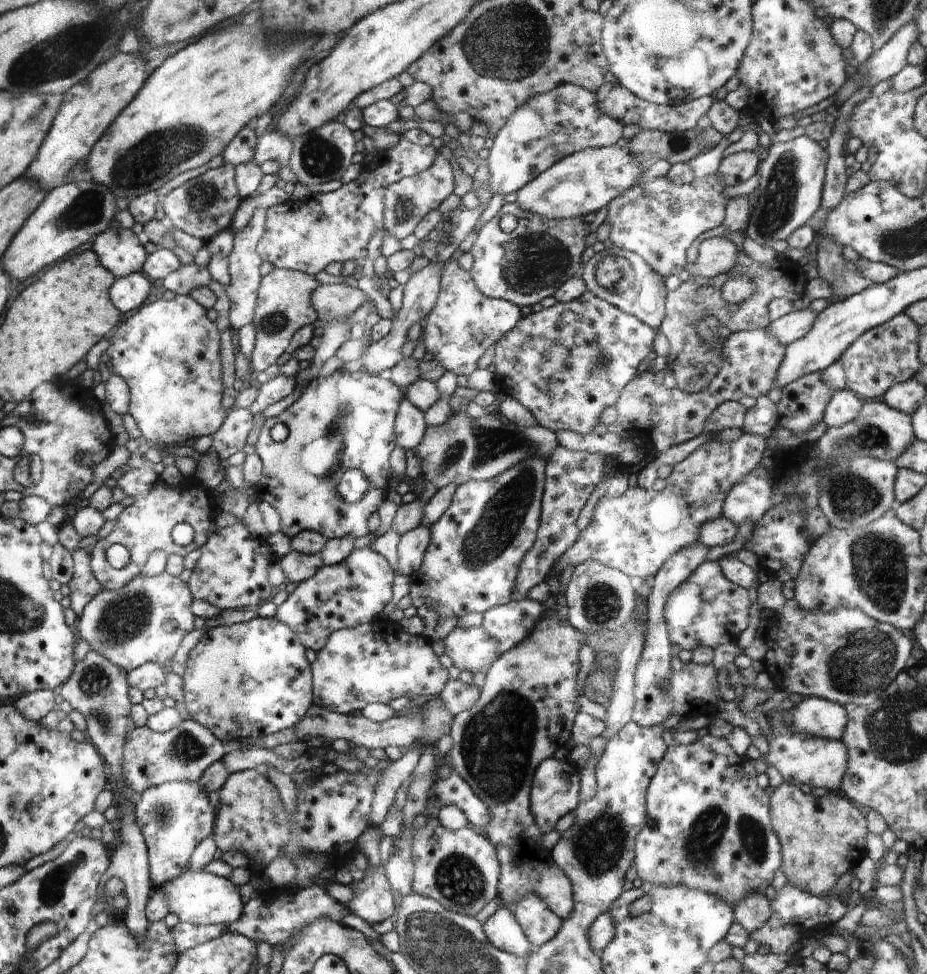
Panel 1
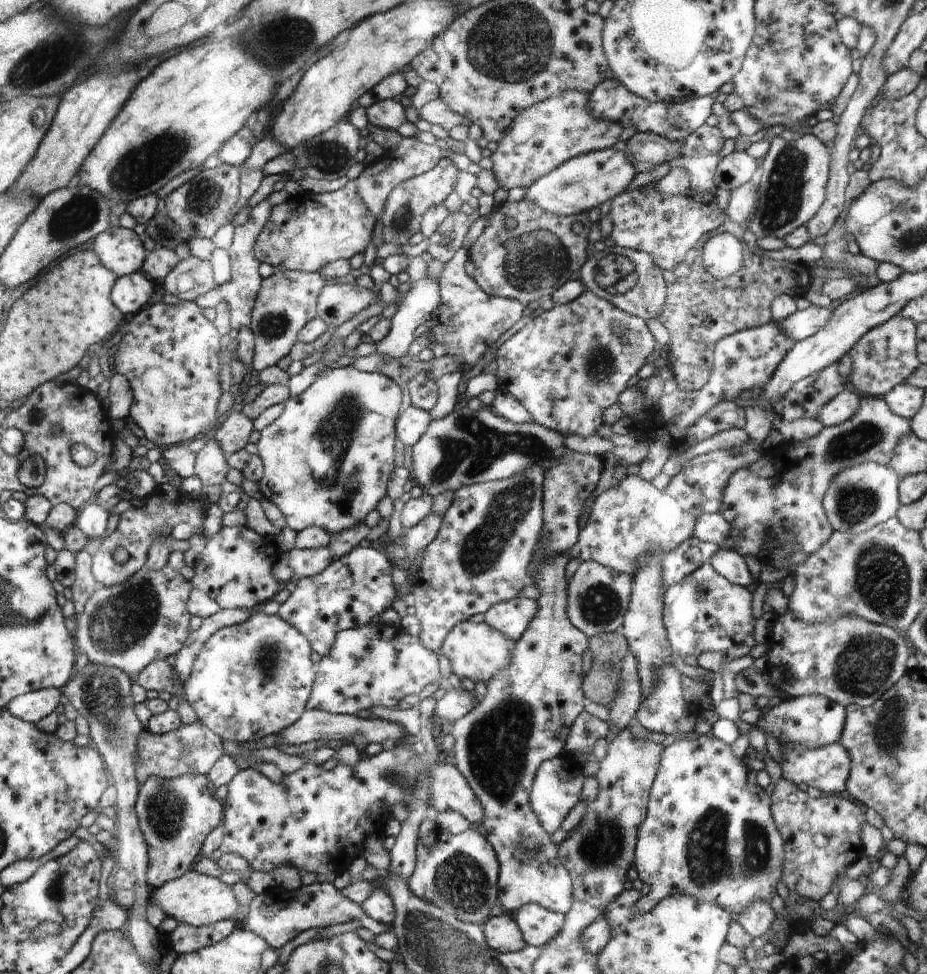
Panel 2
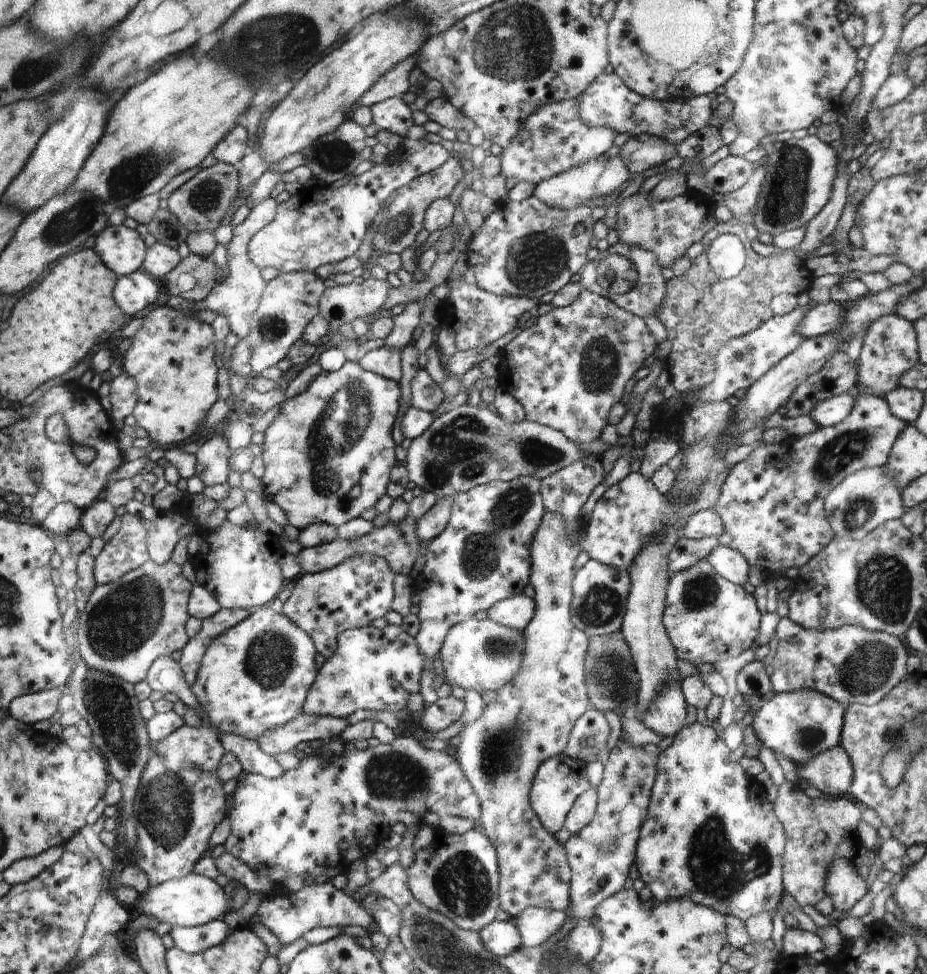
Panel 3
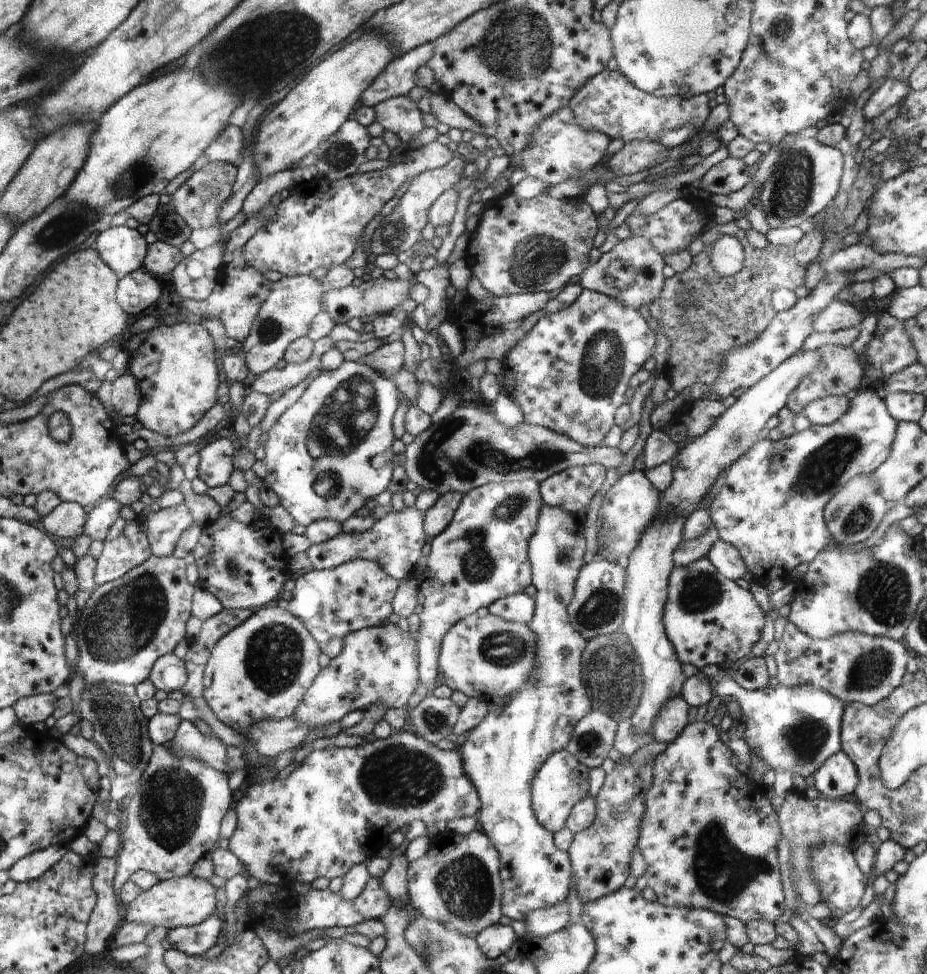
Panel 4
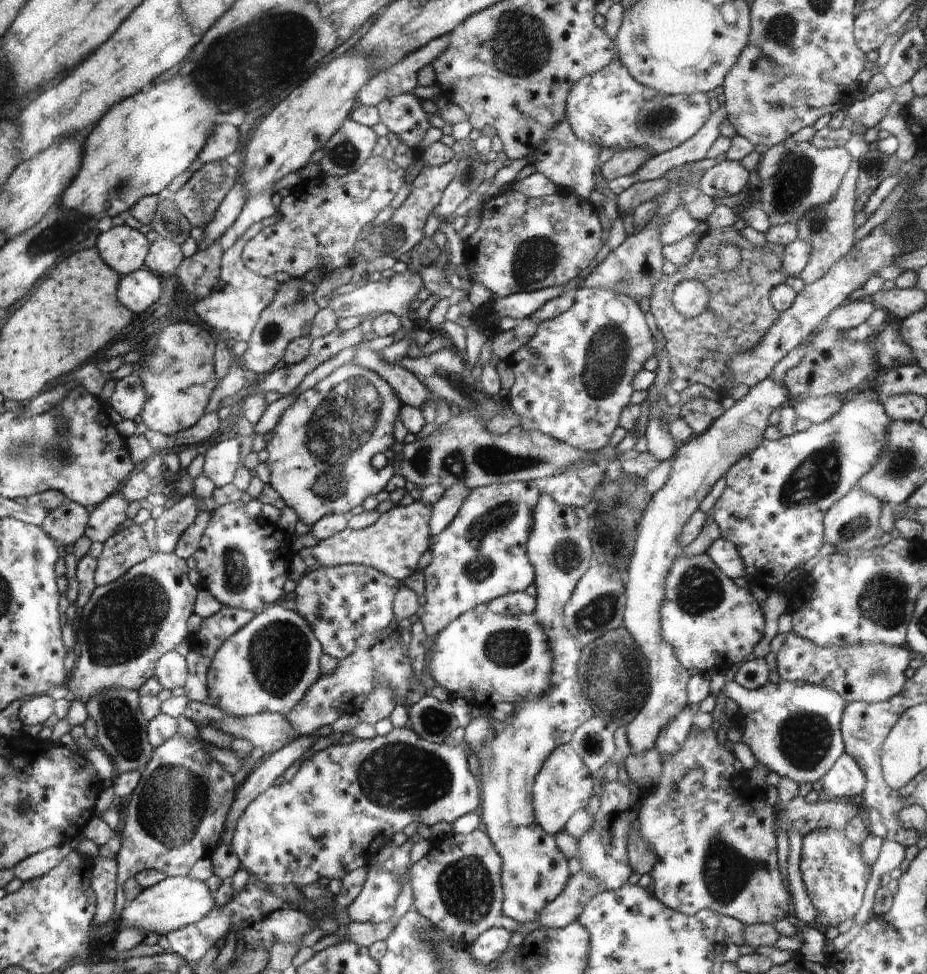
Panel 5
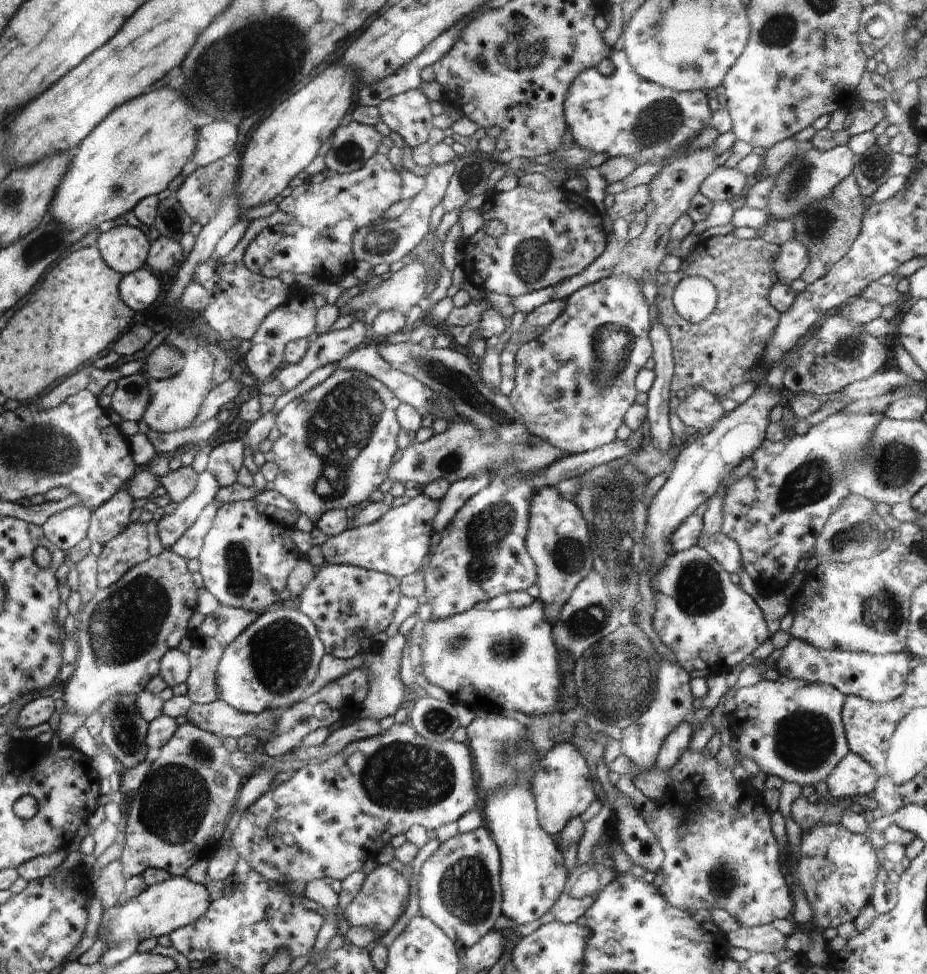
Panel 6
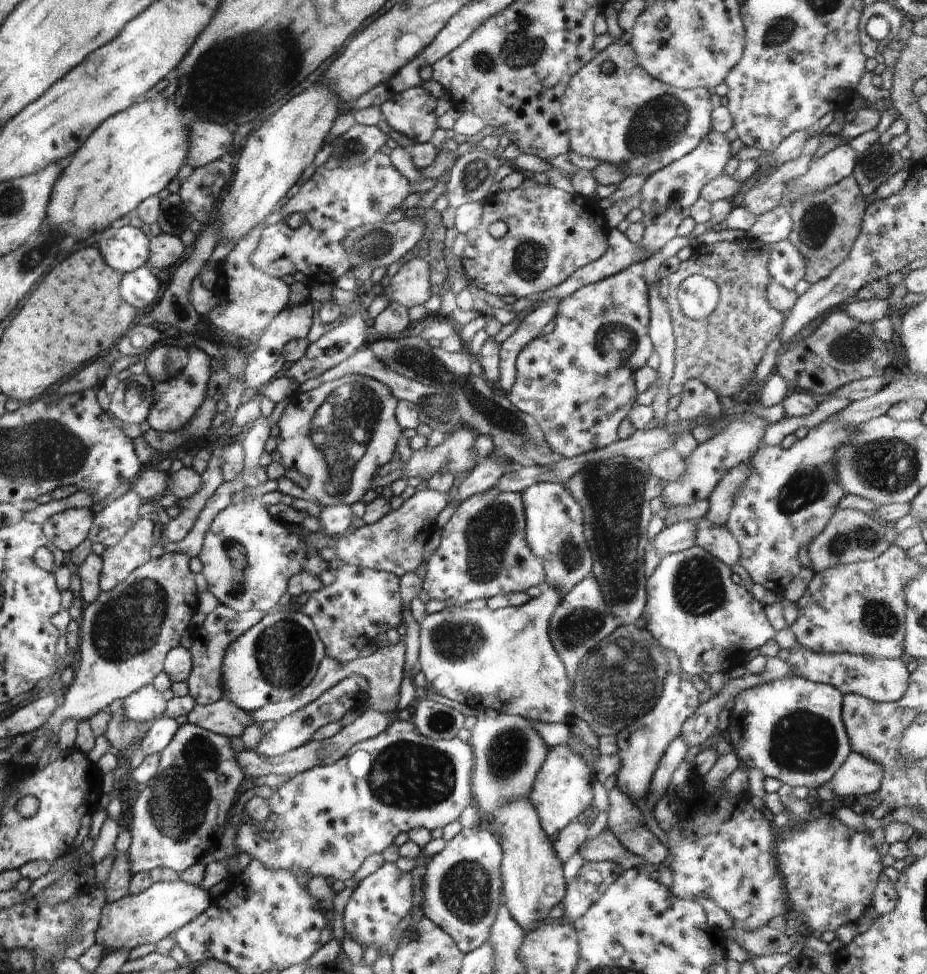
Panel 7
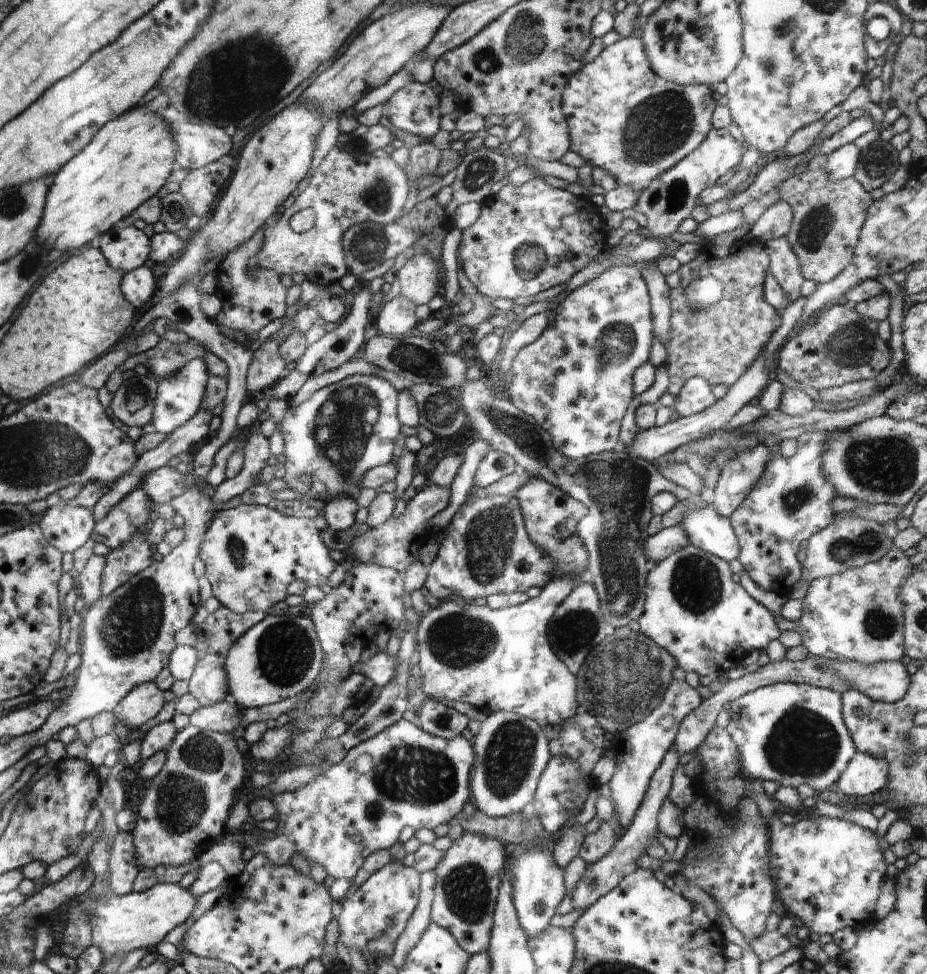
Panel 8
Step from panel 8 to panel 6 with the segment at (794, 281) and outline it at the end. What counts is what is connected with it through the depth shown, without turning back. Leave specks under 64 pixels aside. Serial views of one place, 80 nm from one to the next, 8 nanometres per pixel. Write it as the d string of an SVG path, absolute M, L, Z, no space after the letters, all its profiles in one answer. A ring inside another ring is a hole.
M788 240L780 246L780 252L772 264L779 282L790 285L794 280L800 279L808 266L808 250L803 248L798 240Z

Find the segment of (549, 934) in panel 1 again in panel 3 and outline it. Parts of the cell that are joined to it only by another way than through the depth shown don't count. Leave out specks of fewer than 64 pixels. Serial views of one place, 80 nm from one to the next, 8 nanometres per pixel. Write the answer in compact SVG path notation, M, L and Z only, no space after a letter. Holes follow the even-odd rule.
M528 906L517 917L517 928L524 947L536 947L554 936L565 923L567 911Z

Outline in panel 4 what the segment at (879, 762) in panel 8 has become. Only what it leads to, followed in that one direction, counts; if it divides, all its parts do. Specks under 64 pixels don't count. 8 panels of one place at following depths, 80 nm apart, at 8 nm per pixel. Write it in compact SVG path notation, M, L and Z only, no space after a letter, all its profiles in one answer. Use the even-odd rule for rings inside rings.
M842 751L832 754L820 768L812 774L814 788L822 797L835 800L851 798L858 786L858 772L852 760Z

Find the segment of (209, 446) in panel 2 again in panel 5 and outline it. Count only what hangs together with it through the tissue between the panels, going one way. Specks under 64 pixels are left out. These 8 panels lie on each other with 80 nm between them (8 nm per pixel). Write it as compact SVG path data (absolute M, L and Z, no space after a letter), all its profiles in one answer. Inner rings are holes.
M237 438L224 440L214 444L204 455L204 472L202 475L210 478L210 482L215 487L222 487L233 482L234 474L241 466L239 440Z

